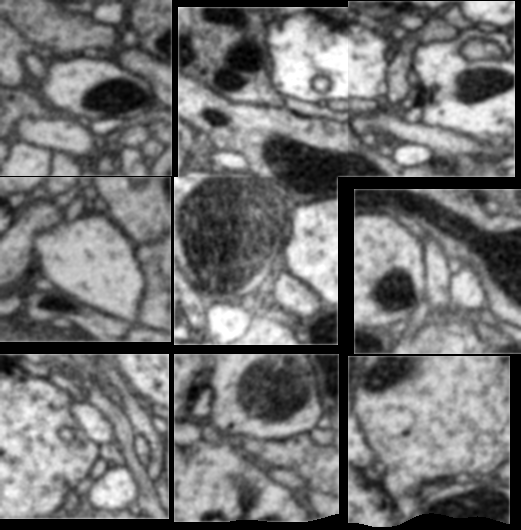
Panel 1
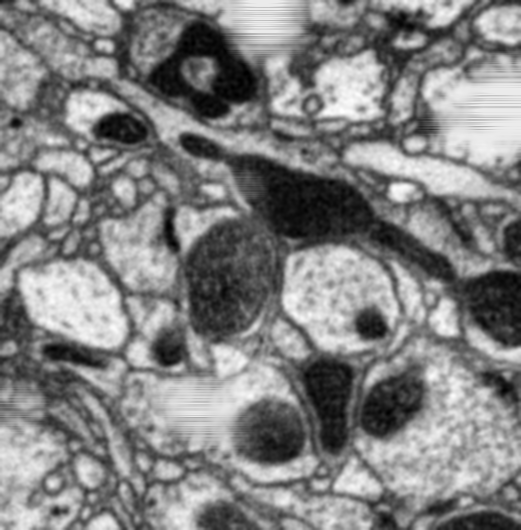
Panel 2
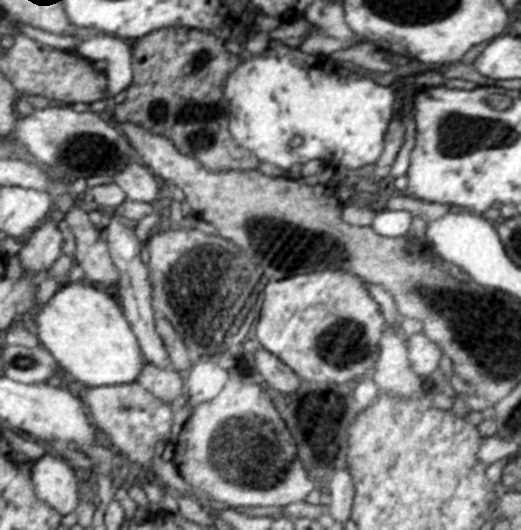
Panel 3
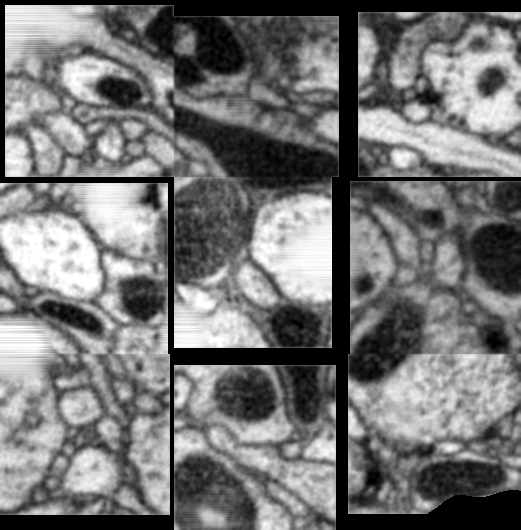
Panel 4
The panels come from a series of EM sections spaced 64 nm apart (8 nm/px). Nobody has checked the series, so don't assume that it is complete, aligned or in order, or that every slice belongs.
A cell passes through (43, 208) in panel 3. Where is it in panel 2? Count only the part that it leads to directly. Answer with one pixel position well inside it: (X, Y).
(17, 210)

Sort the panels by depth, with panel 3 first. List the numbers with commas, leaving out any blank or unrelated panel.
3, 1, 2, 4

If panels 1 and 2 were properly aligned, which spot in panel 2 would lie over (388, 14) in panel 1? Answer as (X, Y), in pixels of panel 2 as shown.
(397, 35)

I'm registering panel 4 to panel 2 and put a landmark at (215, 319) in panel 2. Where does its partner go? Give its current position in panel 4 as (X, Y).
(179, 262)

